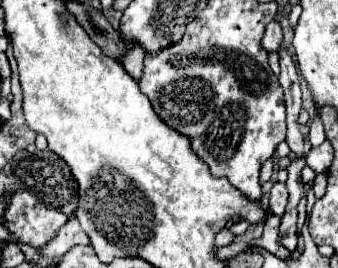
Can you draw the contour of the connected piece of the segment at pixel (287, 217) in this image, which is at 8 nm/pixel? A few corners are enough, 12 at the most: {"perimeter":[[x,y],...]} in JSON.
{"perimeter":[[305,159],[289,165],[289,199],[281,219],[281,245],[295,251],[307,220],[301,183]]}

